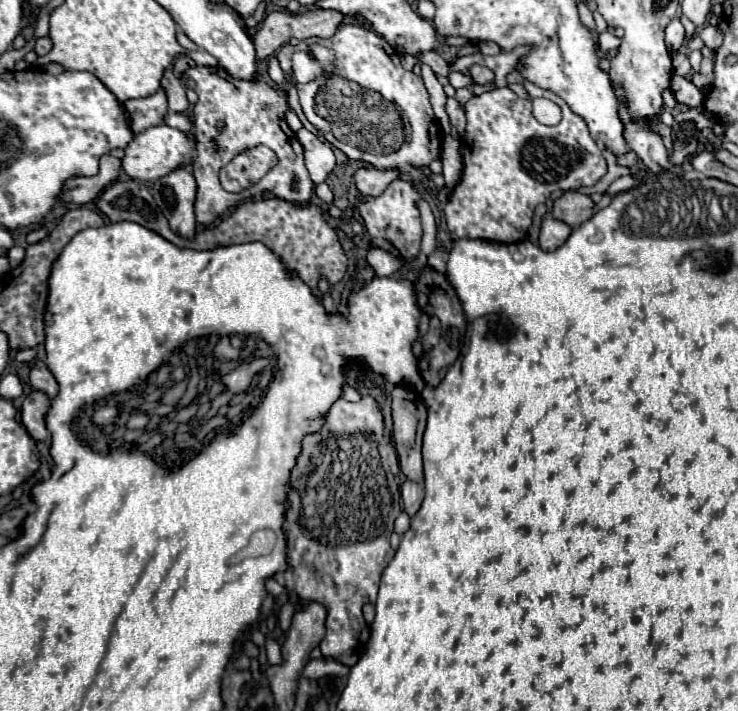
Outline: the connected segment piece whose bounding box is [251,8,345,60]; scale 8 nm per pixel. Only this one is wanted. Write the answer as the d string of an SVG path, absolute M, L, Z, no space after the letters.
M313 8L303 14L289 14L287 10L271 12L265 16L265 20L259 24L259 28L251 34L251 40L255 44L255 52L257 52L257 60L273 56L291 38L297 38L297 40L305 40L305 38L313 38L313 36L331 38L337 32L337 28L343 24L343 20L345 20L345 14L341 14L337 10L321 10L321 8Z

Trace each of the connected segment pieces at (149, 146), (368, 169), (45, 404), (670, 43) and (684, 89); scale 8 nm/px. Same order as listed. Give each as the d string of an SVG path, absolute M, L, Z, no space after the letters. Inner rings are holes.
M161 124L161 126L149 128L149 130L137 134L129 142L129 146L125 148L125 156L121 158L121 168L133 180L141 180L141 182L157 180L157 178L169 174L171 170L175 170L177 166L183 166L183 164L191 162L193 148L195 148L195 142L189 140L185 132L179 132L175 128L169 128L169 126Z
M365 166L365 168L359 168L353 178L355 178L357 190L363 196L379 196L399 176L401 176L401 172L397 168L379 170L379 168L373 168L373 166Z
M33 390L29 394L29 400L23 400L21 404L21 420L27 428L27 432L31 434L31 438L35 440L47 440L49 432L45 428L45 414L49 410L49 396L45 392Z
M675 18L671 20L671 24L667 26L665 30L665 42L667 42L667 48L673 52L673 50L679 50L683 46L683 40L685 40L685 28L683 24Z
M673 74L671 77L671 92L677 98L677 102L683 104L683 106L697 108L697 106L703 104L701 90L695 88L689 78L683 78L683 76Z

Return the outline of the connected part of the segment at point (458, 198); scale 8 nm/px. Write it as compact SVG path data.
M525 82L531 98L549 98L553 100L561 112L563 120L557 126L543 126L533 118L531 100L521 100L509 88L497 88L493 92L485 92L481 96L471 98L465 104L467 110L467 128L463 140L463 174L459 184L453 188L447 206L443 208L447 226L457 238L473 238L473 240L493 240L493 242L519 242L525 240L527 230L531 226L533 210L537 204L545 202L547 196L555 190L569 190L581 186L593 186L607 172L607 162L601 154L601 148L595 144L585 120L577 116L569 106L565 106L563 98L557 94L543 90L531 82Z

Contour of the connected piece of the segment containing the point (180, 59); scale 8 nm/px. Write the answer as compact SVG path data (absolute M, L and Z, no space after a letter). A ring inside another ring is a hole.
M181 54L181 56L177 56L175 62L173 62L173 72L177 74L177 78L181 78L183 72L185 72L187 68L191 68L191 66L195 66L195 60L189 58L187 54Z

